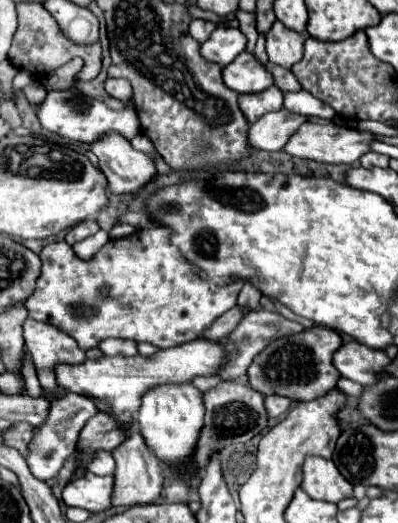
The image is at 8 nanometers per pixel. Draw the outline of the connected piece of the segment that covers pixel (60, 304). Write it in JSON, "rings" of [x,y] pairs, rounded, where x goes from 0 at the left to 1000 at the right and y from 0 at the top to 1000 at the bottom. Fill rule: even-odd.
{"rings":[[[415,434],[349,438],[324,453],[279,457],[224,499],[198,495],[183,472],[168,468],[163,461],[113,468],[98,491],[103,491],[103,526],[93,533],[88,556],[63,576],[63,587],[73,591],[73,606],[148,625],[153,633],[178,641],[209,671],[244,663],[249,652],[259,652],[264,644],[334,648],[344,656],[369,652],[405,667],[425,667],[425,663],[445,663],[455,656],[485,652],[550,602],[590,587],[595,560],[611,549],[606,537],[555,549],[555,545],[525,541],[520,533],[505,533],[495,526],[495,514],[455,491],[445,472],[430,468],[425,442]],[[193,587],[224,587],[234,591],[234,602],[198,606]]]}

